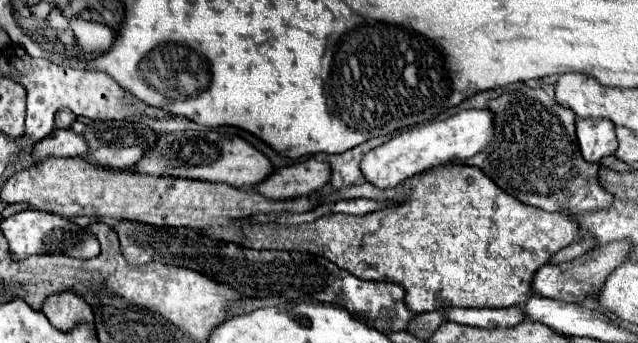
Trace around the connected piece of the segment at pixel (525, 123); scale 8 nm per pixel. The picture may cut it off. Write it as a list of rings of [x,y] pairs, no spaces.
[[[523,86],[521,90],[505,92],[489,102],[489,110],[495,114],[495,138],[483,154],[473,156],[465,164],[481,168],[507,194],[545,212],[569,210],[579,214],[611,206],[613,196],[597,178],[599,164],[585,162],[579,152],[575,114],[557,106],[553,86]]]

